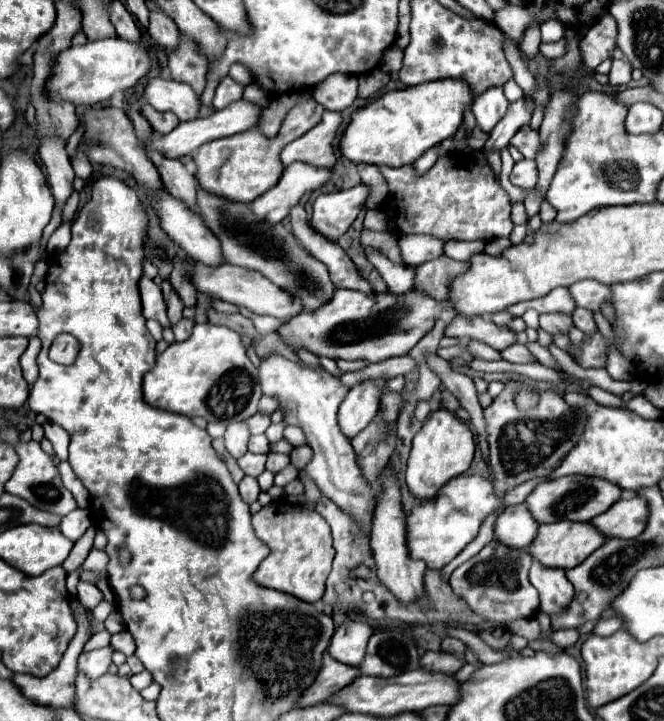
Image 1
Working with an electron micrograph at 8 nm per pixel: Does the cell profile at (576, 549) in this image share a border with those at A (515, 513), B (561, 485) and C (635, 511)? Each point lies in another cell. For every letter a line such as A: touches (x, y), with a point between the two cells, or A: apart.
A: touches (535, 536)
B: touches (564, 519)
C: touches (599, 529)

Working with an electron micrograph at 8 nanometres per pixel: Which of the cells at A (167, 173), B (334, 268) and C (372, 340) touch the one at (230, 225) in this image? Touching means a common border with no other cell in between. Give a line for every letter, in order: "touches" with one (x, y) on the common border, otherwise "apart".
A: touches (195, 197)
B: touches (313, 256)
C: touches (321, 304)

